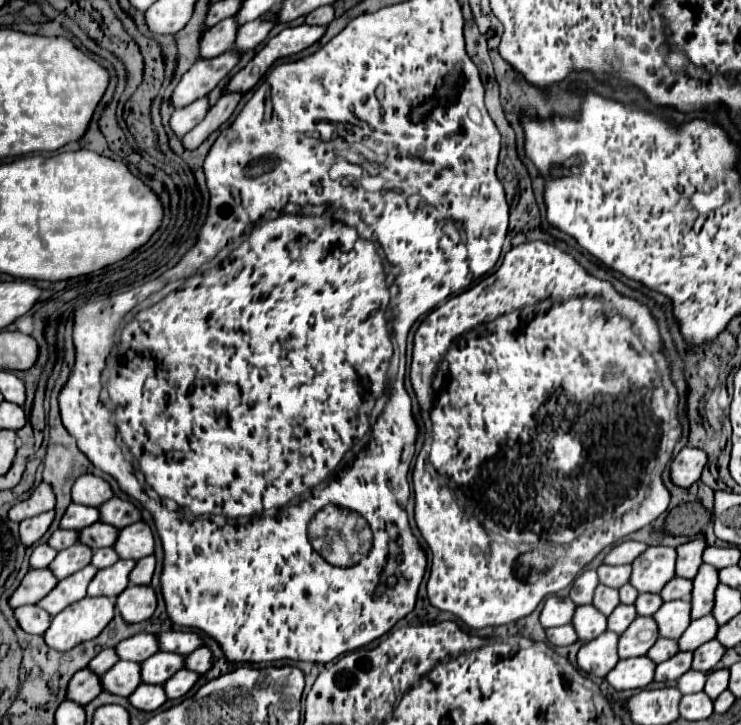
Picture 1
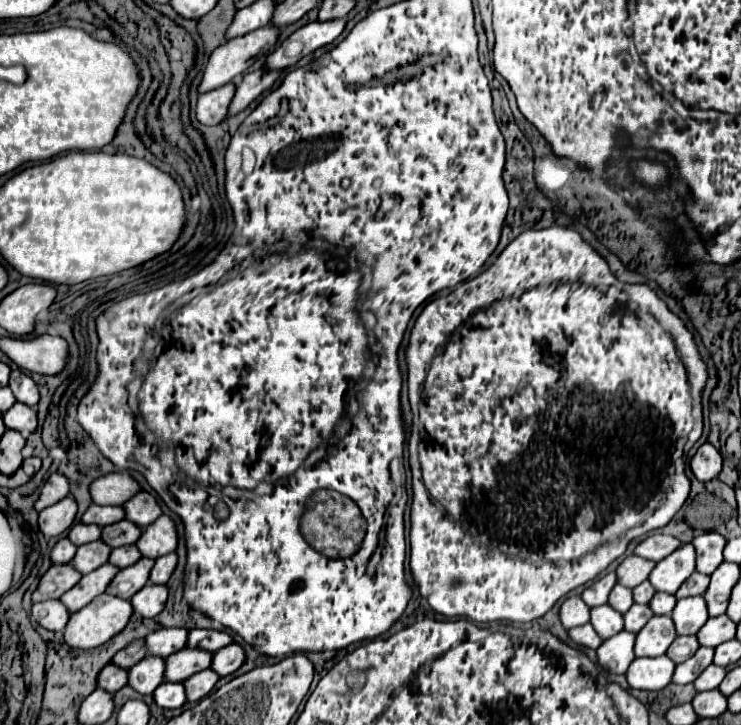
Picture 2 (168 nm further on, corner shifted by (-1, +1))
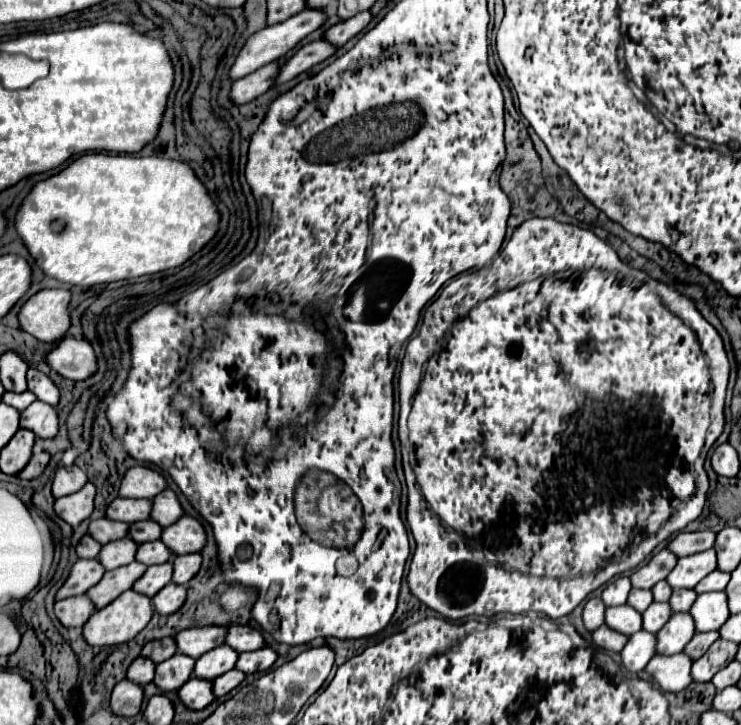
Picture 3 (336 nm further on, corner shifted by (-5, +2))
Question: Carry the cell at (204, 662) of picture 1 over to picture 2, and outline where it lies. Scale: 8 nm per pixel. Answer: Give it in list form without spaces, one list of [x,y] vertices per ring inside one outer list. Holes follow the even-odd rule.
[[[231,643],[231,645],[227,645],[227,647],[223,647],[223,649],[219,649],[219,651],[213,653],[211,669],[213,669],[217,675],[225,677],[225,675],[237,671],[237,669],[241,667],[243,661],[245,661],[243,649],[241,649],[239,645]]]

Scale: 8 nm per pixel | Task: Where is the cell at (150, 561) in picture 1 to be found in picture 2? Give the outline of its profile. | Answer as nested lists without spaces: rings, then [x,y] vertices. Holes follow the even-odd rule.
[[[175,553],[157,557],[157,559],[155,559],[155,565],[153,565],[153,569],[151,569],[149,581],[151,581],[151,583],[167,583],[167,579],[171,577],[171,573],[173,573],[173,569],[175,569],[175,563],[177,563],[177,555],[175,555]]]

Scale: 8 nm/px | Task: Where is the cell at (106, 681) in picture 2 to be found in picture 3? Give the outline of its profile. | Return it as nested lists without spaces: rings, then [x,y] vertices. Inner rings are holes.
[[[137,658],[127,672],[129,680],[135,680],[137,684],[149,684],[155,678],[155,662],[149,658]]]

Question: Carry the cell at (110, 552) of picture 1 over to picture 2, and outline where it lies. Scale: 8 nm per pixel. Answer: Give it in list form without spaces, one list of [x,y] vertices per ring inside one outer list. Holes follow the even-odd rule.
[[[127,545],[127,547],[113,549],[111,555],[109,555],[109,563],[113,563],[119,569],[123,569],[123,567],[129,567],[131,563],[135,563],[139,557],[141,557],[141,553],[137,551],[137,547],[135,545]]]

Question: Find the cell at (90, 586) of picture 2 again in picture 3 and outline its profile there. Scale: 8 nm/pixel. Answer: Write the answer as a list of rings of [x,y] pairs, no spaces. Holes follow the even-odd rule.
[[[131,562],[123,568],[105,572],[103,580],[99,584],[95,584],[95,588],[91,588],[91,592],[87,592],[87,594],[91,596],[91,600],[95,600],[97,608],[103,608],[103,606],[111,604],[115,598],[119,598],[123,592],[131,590],[133,584],[145,574],[145,570],[147,570],[147,564]]]

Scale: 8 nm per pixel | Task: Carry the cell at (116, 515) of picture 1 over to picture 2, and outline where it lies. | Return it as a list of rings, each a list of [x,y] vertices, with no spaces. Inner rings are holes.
[[[139,491],[129,501],[125,501],[123,509],[127,521],[135,521],[137,527],[145,527],[147,523],[155,521],[161,515],[161,507],[157,505],[155,497],[145,491]]]

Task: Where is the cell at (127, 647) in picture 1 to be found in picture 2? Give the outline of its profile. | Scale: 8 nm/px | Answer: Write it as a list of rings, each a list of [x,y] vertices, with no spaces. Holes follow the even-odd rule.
[[[159,629],[145,637],[145,647],[149,655],[167,657],[185,647],[187,629]]]

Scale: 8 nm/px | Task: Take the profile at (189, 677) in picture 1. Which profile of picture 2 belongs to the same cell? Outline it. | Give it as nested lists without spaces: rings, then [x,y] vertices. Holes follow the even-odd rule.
[[[205,669],[205,671],[201,671],[201,673],[195,673],[195,675],[187,677],[187,679],[183,681],[187,701],[189,701],[189,703],[201,701],[201,699],[213,689],[213,685],[217,683],[217,679],[219,679],[219,675],[217,675],[215,671],[211,671],[211,669]]]

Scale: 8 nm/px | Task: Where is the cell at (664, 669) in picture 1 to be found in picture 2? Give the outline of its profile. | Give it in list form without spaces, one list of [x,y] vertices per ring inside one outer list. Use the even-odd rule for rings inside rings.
[[[699,647],[697,653],[693,657],[689,657],[687,661],[679,663],[675,667],[675,673],[673,673],[673,683],[693,683],[695,677],[699,677],[699,673],[711,665],[711,657],[713,657],[713,649],[709,647]]]

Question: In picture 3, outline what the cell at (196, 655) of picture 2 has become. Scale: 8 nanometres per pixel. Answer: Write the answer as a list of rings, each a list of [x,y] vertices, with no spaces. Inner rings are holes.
[[[227,644],[203,654],[201,658],[197,658],[195,664],[195,676],[197,678],[207,678],[207,680],[215,680],[217,676],[229,672],[235,668],[239,654],[229,648]]]

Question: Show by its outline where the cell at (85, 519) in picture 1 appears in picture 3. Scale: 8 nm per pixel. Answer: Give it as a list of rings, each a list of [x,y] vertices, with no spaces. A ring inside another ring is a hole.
[[[115,498],[107,508],[107,518],[121,520],[127,524],[149,520],[151,518],[151,500],[131,500],[131,498]]]

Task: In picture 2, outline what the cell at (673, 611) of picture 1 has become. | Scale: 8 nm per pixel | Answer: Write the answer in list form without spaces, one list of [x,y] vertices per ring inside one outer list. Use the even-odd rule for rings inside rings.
[[[699,595],[699,597],[679,599],[671,613],[671,619],[675,623],[677,635],[695,635],[699,627],[703,627],[703,623],[709,619],[703,597]]]

